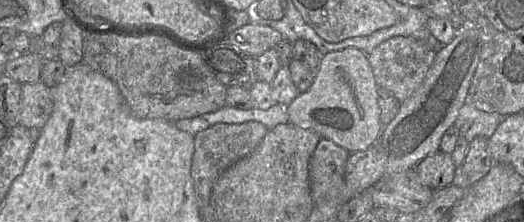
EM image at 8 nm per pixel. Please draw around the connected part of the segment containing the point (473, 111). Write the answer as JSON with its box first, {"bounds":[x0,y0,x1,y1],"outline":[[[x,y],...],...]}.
{"bounds":[454,102,504,142],"outline":[[[466,102],[459,111],[454,123],[459,137],[469,142],[475,137],[490,138],[504,116],[497,113],[489,113],[476,108],[470,102]]]}

